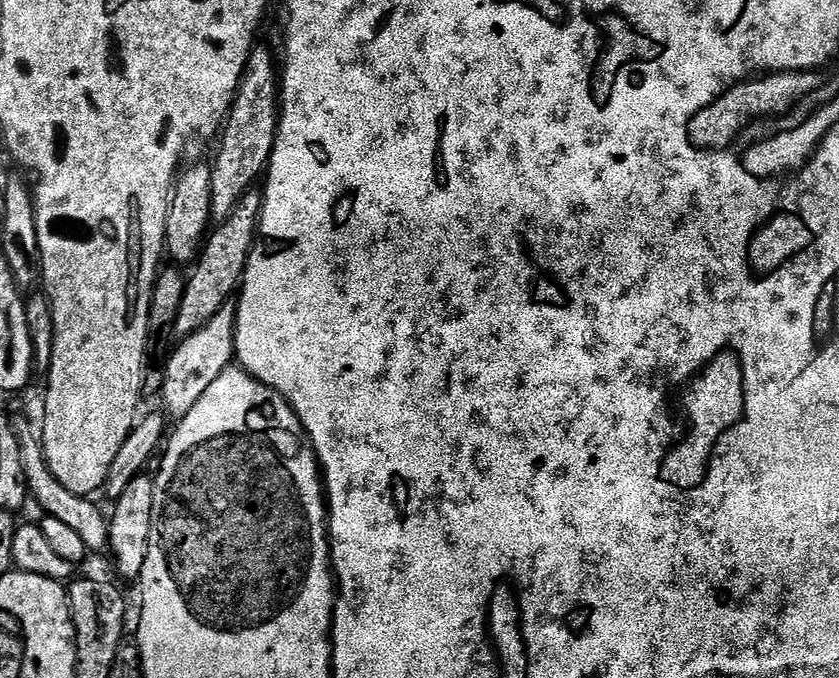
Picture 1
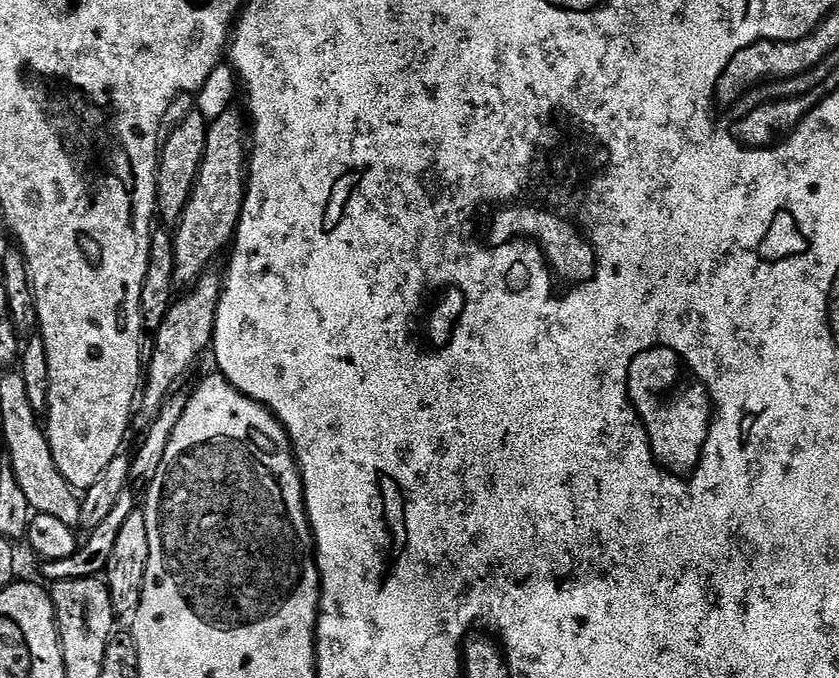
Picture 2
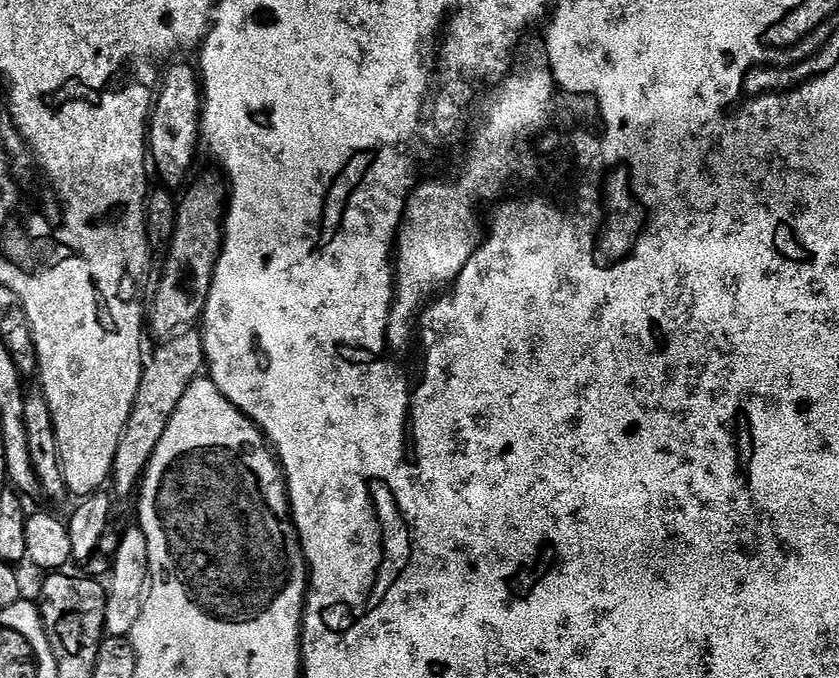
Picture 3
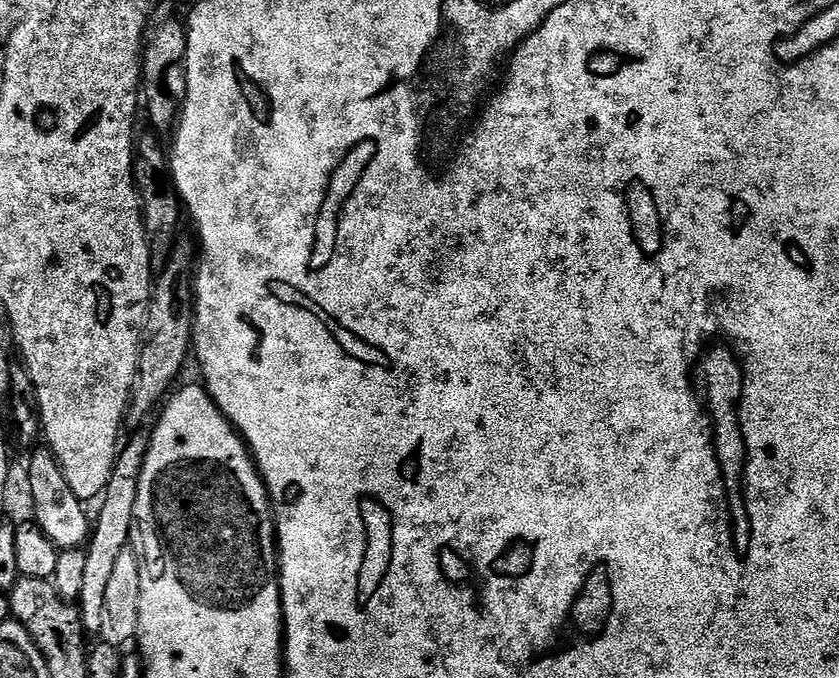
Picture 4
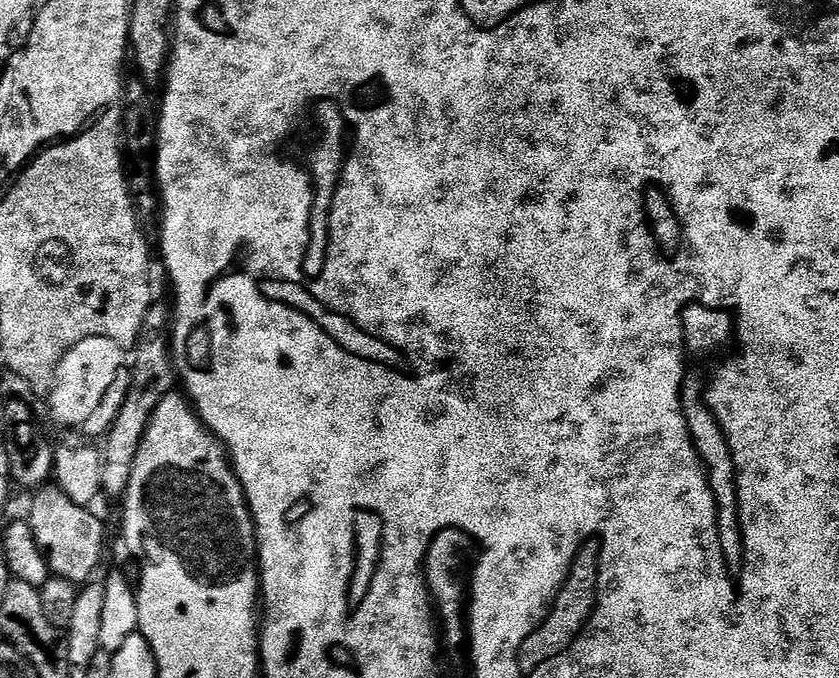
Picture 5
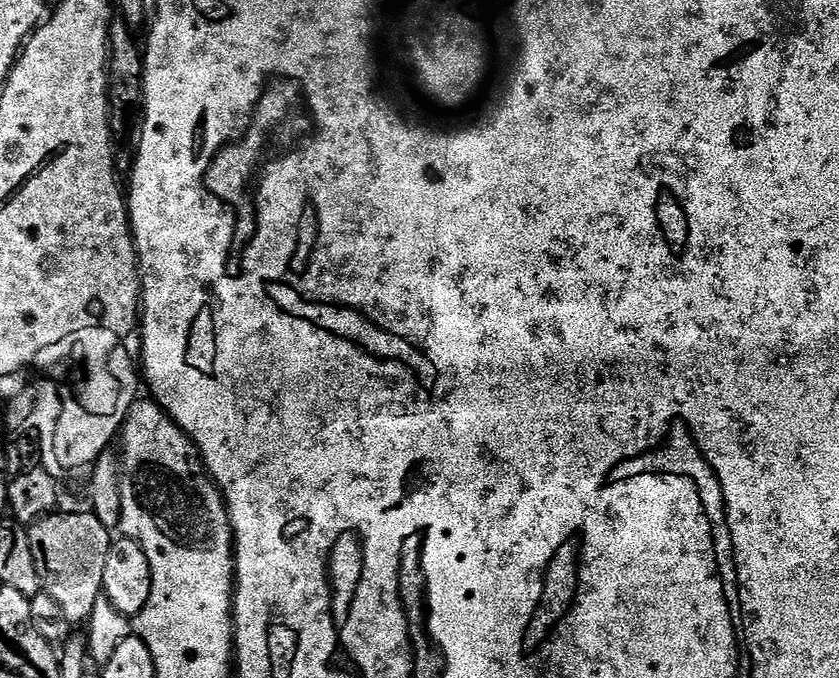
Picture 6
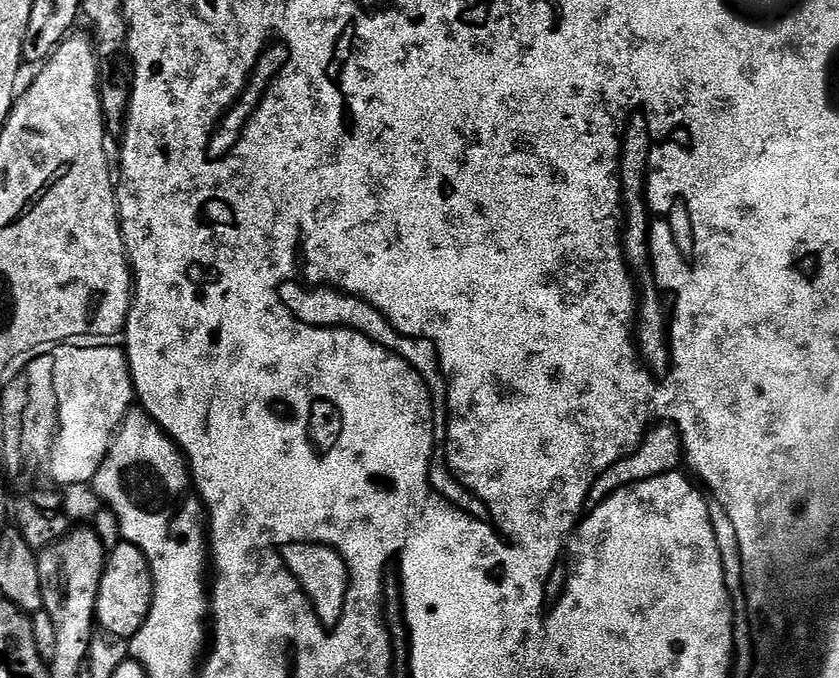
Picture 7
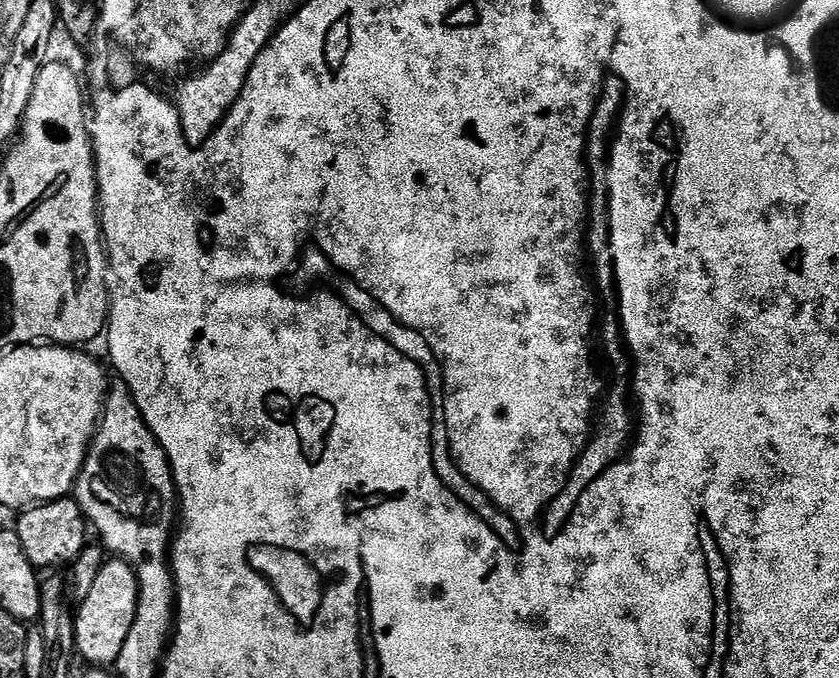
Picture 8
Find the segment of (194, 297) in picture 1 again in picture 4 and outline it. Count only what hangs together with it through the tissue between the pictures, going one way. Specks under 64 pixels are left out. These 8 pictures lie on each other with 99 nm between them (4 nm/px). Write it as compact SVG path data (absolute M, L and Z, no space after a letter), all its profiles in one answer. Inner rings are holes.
M136 440L133 444L125 443L116 461L112 477L102 497L104 505L100 513L95 513L94 527L90 532L88 558L86 560L86 575L82 582L82 594L78 601L80 617L84 623L85 633L99 633L104 621L106 606L106 586L110 586L110 577L114 575L114 566L118 566L118 558L126 554L124 548L128 539L134 536L134 521L136 519L136 503L140 490L140 477L144 475L144 458L148 454L149 441Z

